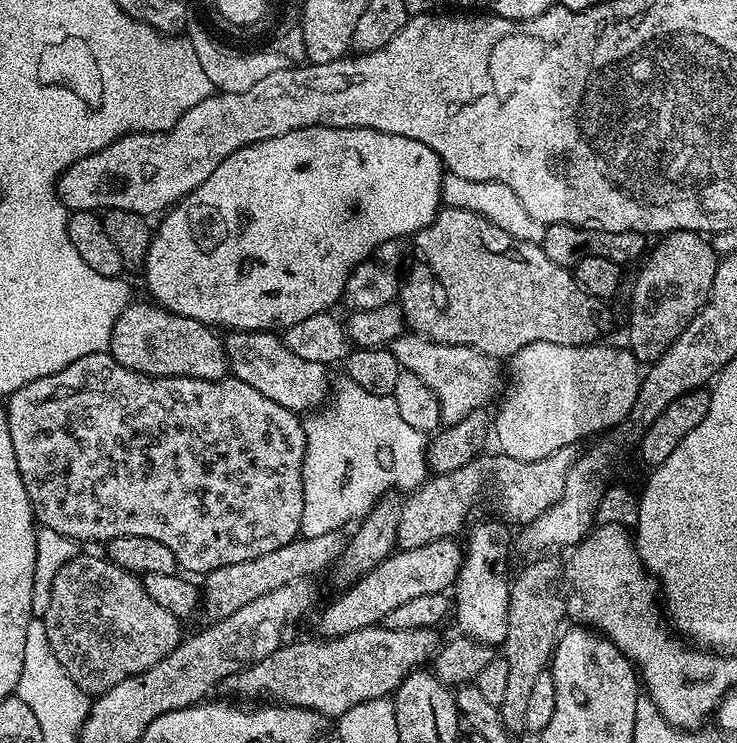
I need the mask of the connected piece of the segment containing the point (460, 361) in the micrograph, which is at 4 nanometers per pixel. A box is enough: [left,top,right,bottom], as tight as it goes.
[390,334,501,425]

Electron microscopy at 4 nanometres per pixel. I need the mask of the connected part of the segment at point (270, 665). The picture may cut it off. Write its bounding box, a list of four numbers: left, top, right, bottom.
[222,626,438,718]

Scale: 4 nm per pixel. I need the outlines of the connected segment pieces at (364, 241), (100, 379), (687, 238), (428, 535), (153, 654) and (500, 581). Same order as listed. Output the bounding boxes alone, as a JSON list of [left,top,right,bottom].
[[142,128,446,332],[6,351,304,574],[626,232,718,366],[396,447,578,548],[42,554,182,698],[454,520,512,648]]

